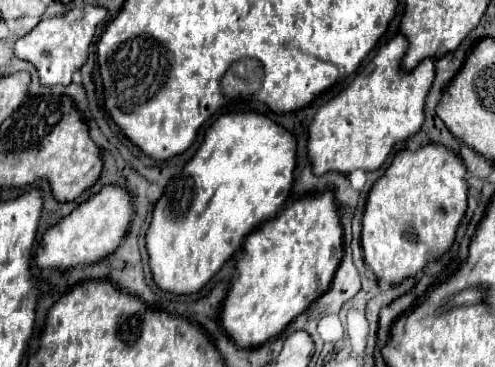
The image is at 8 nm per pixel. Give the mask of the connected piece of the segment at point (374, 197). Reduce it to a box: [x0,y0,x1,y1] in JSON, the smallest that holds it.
[362,144,468,286]

